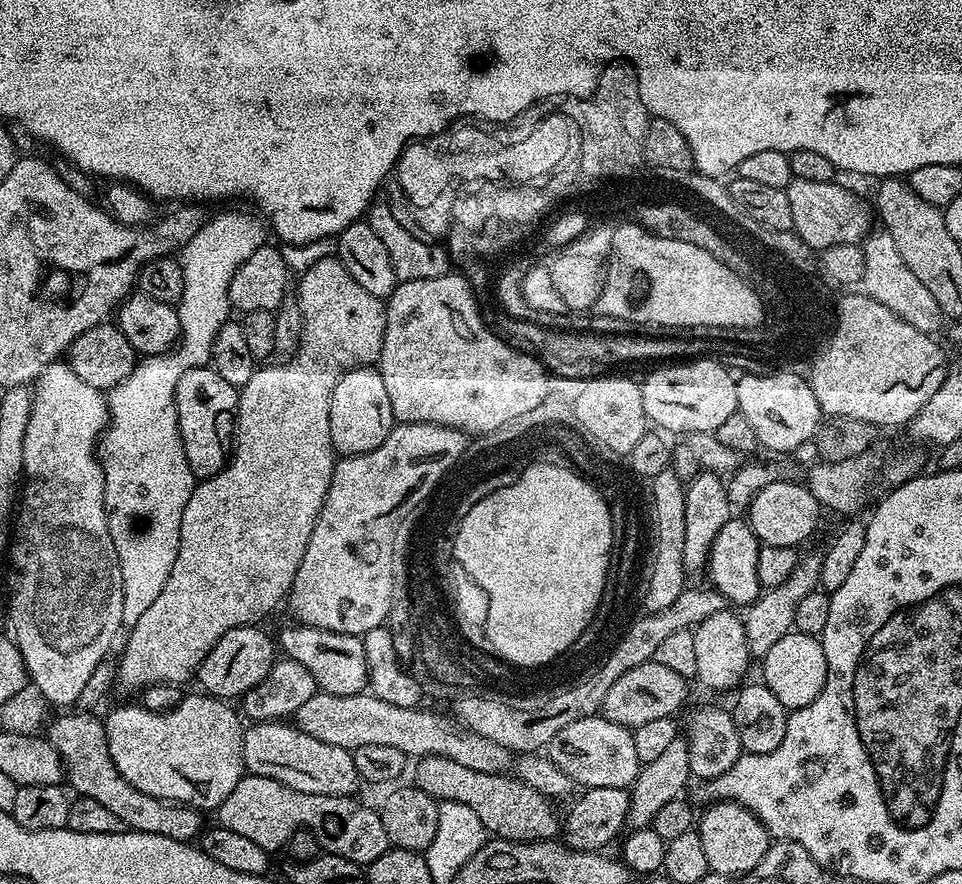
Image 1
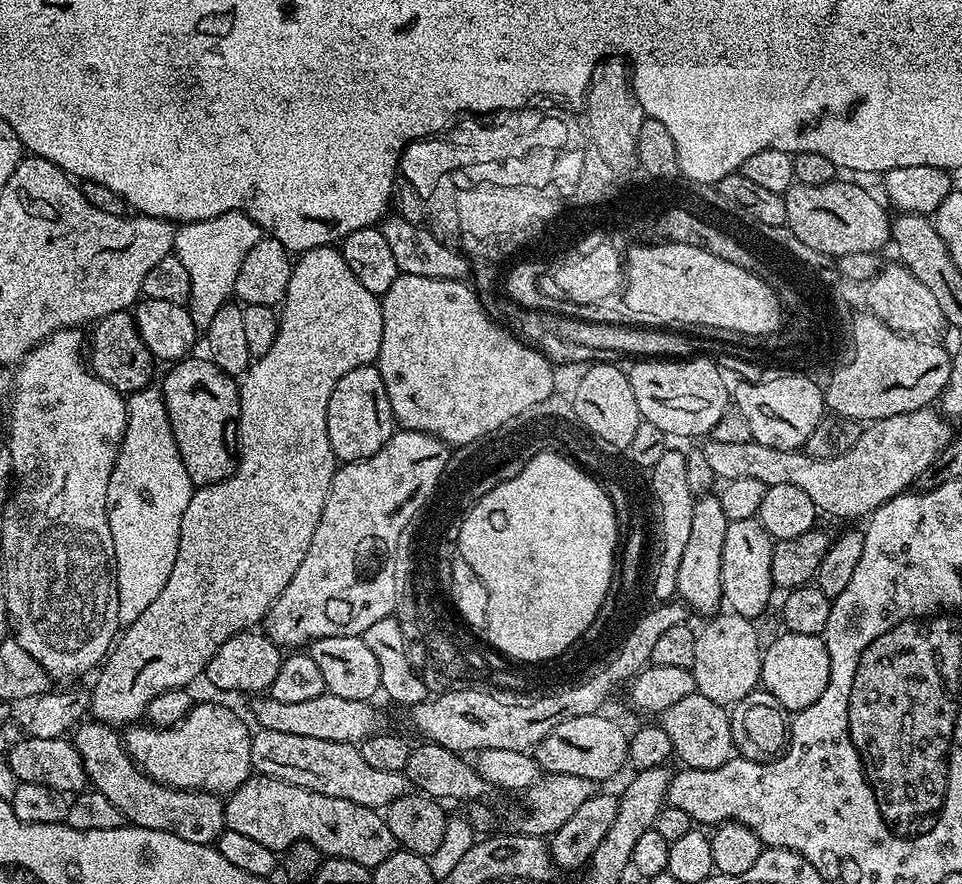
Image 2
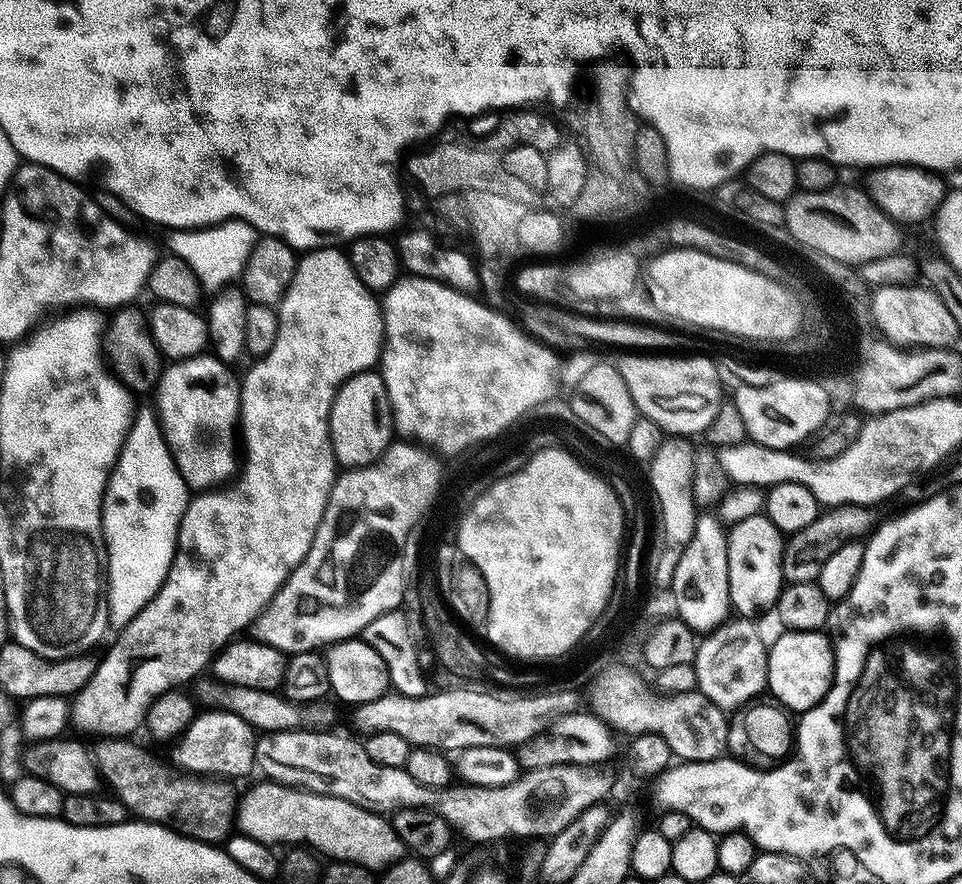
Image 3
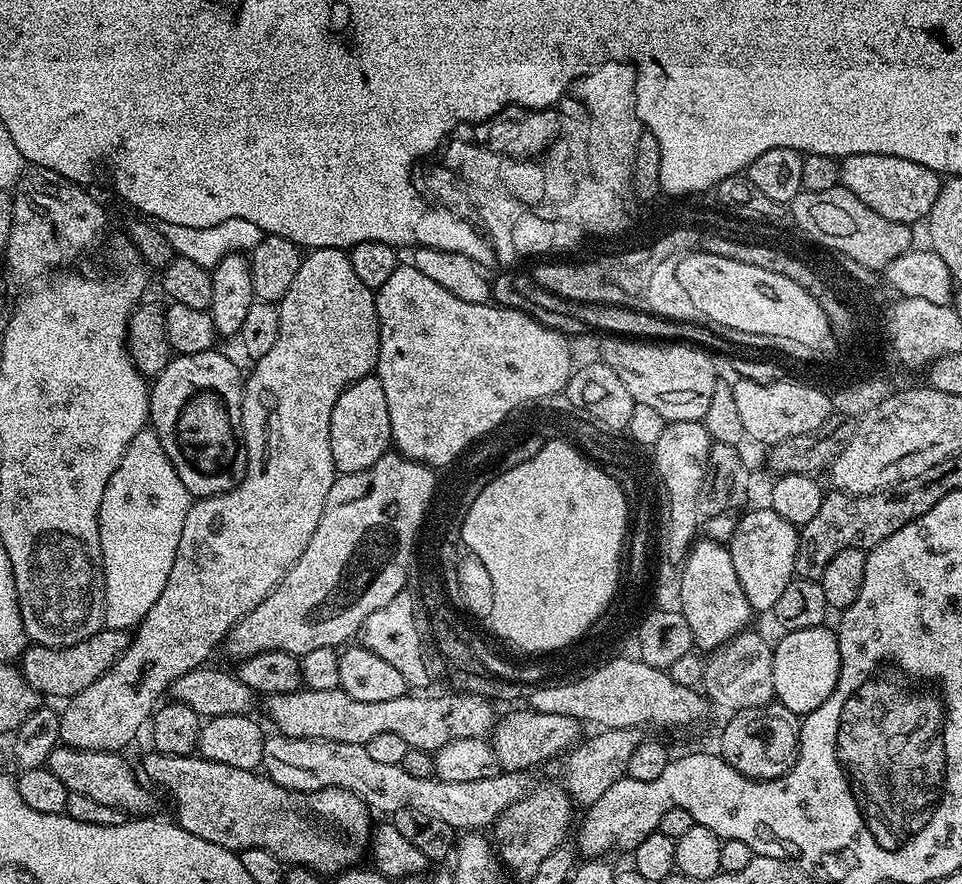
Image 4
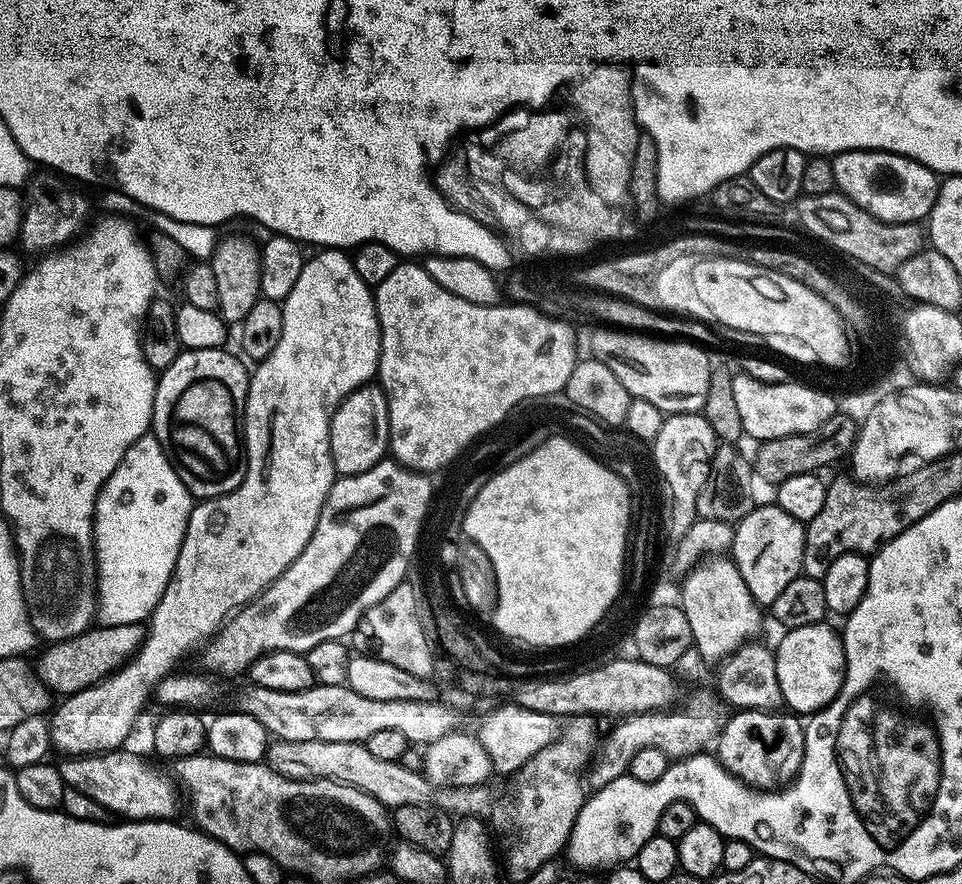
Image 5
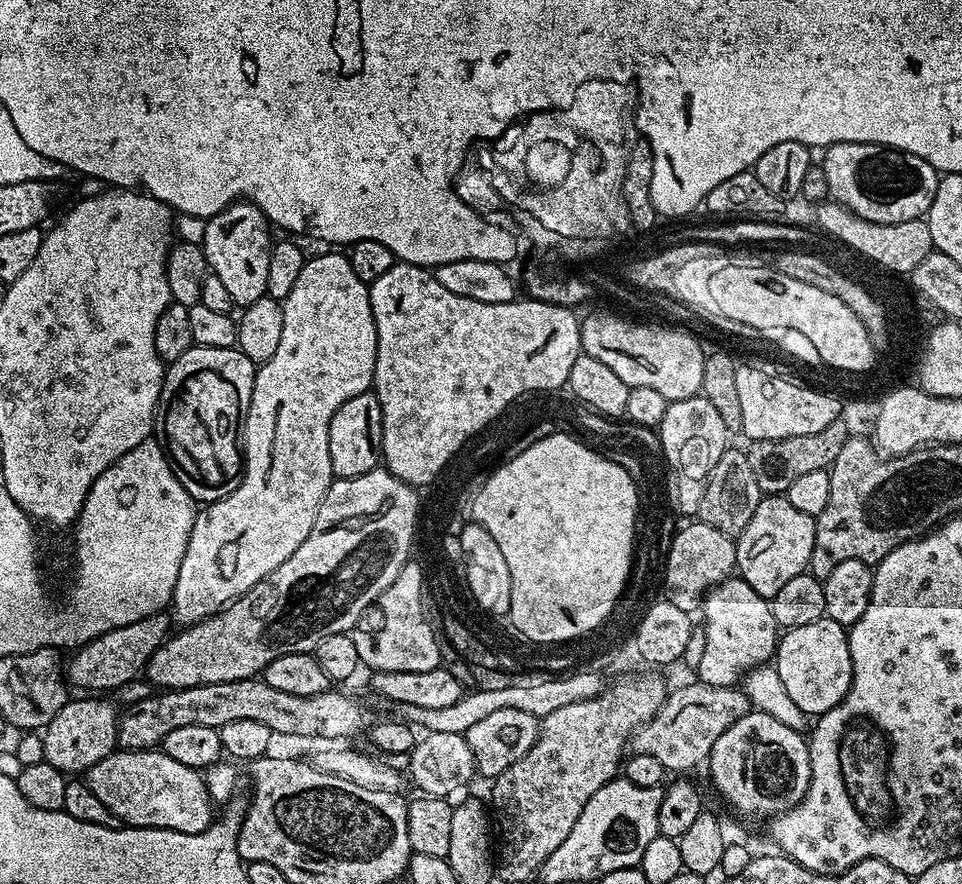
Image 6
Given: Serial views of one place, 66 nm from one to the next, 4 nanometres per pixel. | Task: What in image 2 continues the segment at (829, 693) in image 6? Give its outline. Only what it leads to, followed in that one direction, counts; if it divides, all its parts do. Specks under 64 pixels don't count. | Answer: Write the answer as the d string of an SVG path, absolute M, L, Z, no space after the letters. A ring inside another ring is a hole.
M785 631L783 635L769 648L767 645L763 649L760 679L763 687L768 687L769 694L773 696L769 697L781 709L795 714L822 698L822 690L826 690L830 678L830 654L820 636L790 631Z

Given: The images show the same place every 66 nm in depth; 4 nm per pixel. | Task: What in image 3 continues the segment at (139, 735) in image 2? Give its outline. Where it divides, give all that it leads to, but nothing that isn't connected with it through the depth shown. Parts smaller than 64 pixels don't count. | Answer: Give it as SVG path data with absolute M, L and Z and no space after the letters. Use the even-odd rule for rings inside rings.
M204 710L196 715L183 736L175 741L176 760L181 769L192 774L205 774L210 778L233 778L244 776L256 768L256 741L258 733L238 714L219 710Z

